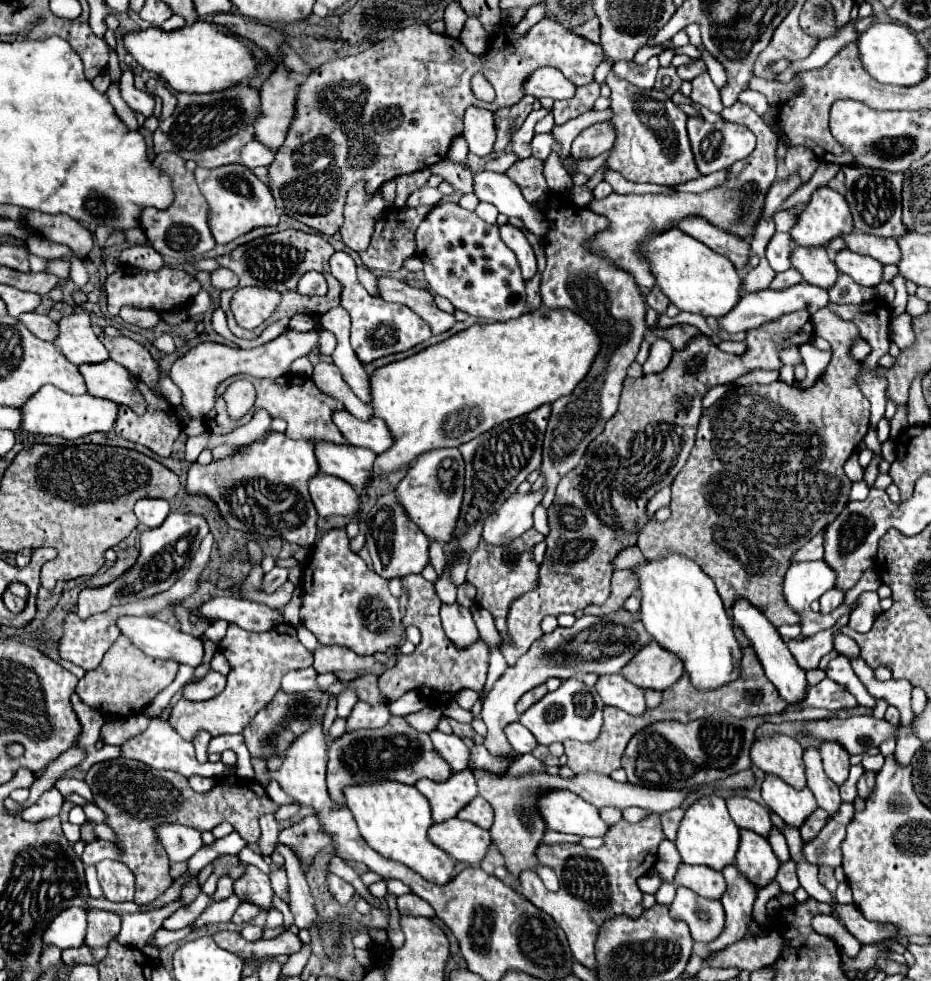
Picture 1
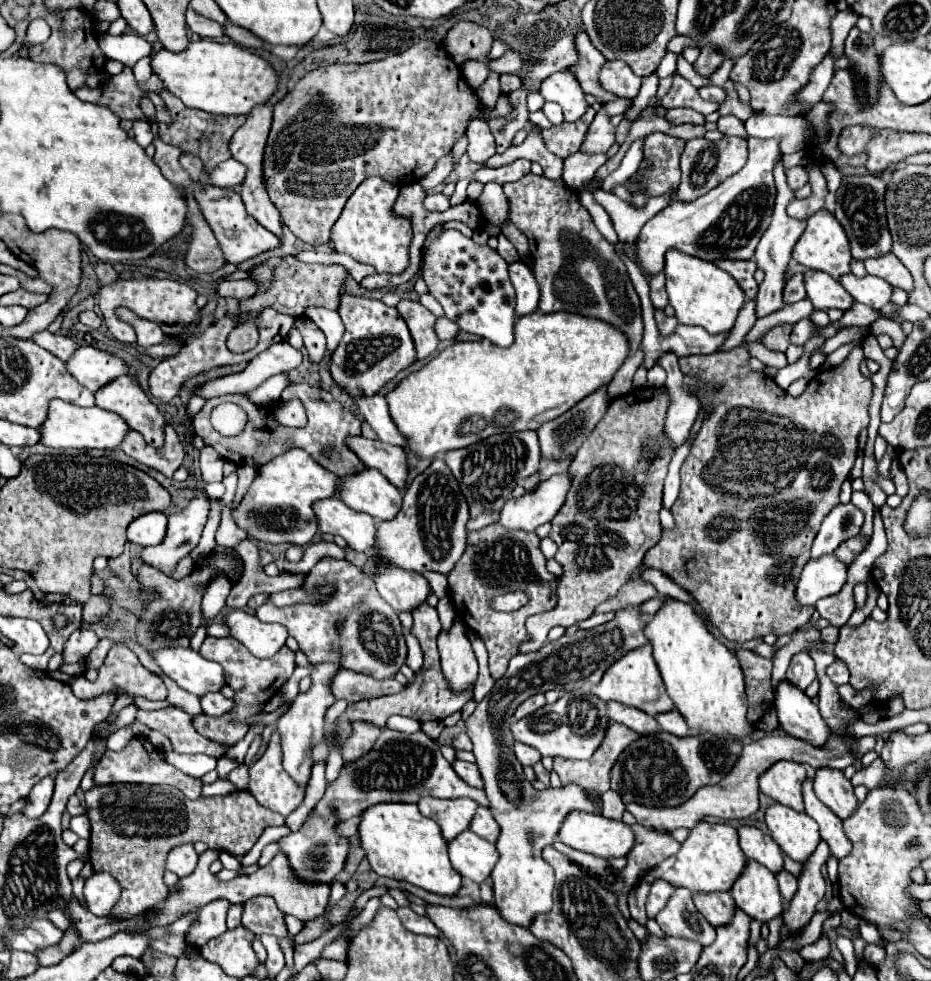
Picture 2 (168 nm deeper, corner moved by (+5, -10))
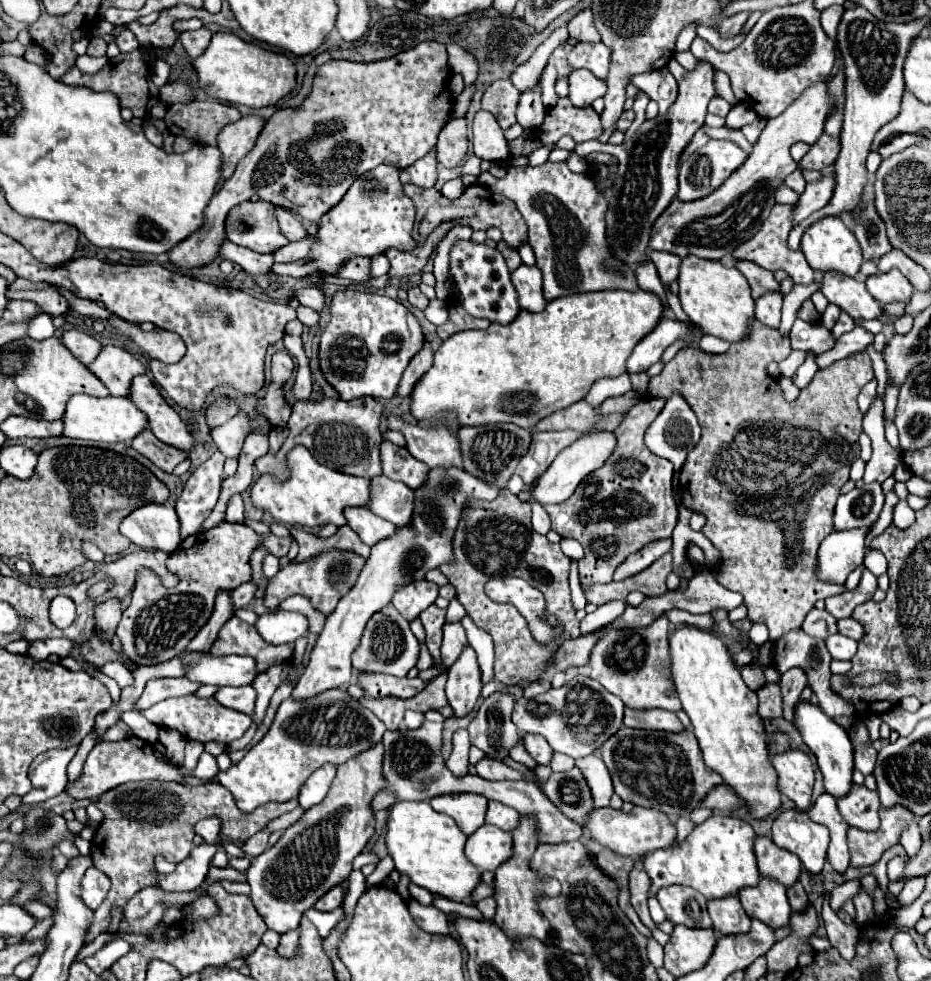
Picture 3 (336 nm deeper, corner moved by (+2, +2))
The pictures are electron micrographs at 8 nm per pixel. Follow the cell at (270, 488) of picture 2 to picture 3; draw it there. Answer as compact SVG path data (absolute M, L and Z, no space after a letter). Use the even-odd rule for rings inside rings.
M295 446L287 454L287 480L277 480L275 474L261 474L251 486L251 502L257 510L271 514L277 522L285 526L343 526L345 506L367 506L369 500L369 480L357 476L345 476L337 470L325 468L313 460L305 446Z

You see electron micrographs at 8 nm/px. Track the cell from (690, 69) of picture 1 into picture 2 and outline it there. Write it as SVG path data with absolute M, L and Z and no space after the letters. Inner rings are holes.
M702 46L702 52L694 64L694 68L702 74L702 76L710 76L724 60L724 54L720 50L716 50L716 46Z

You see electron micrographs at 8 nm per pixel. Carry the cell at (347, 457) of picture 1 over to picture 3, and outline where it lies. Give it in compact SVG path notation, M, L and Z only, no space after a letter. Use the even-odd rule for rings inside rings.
M385 474L373 476L369 484L369 504L367 508L377 516L403 526L411 522L413 514L413 490L397 480L387 478Z

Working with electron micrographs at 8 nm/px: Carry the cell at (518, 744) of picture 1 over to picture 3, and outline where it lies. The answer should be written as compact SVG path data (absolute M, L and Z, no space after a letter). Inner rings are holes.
M525 734L523 736L523 744L525 744L525 750L533 756L535 762L539 764L549 764L551 756L553 756L553 750L551 746L545 742L545 738L537 736L537 734Z

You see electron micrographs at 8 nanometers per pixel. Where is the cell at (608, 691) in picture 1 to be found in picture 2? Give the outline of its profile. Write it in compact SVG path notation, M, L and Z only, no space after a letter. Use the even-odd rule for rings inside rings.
M608 702L608 716L612 722L624 724L626 728L630 728L642 736L662 732L656 718L646 716L646 712L636 712L636 708L626 708L624 704L618 704L618 702Z

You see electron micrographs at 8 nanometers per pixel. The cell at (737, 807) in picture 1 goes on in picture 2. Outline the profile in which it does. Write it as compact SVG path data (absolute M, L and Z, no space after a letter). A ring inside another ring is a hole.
M752 826L738 828L738 834L740 834L740 848L744 850L748 860L754 860L766 866L772 874L778 874L784 870L782 850L778 848L778 844L774 844L774 840L768 834Z

